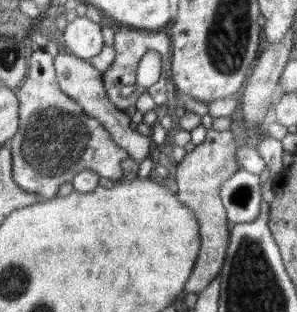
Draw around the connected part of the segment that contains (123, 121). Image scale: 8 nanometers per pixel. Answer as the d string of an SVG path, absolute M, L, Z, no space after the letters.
M61 49L59 54L53 58L56 73L56 82L60 89L71 97L80 107L83 107L86 115L98 119L110 132L112 139L128 152L129 157L133 157L138 165L150 153L150 136L144 136L130 128L131 117L126 112L120 111L107 96L101 73L89 62Z

